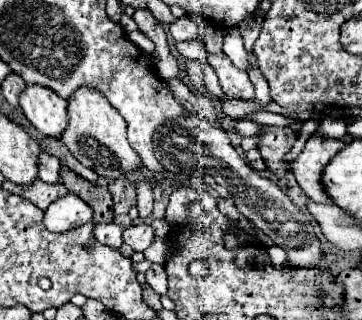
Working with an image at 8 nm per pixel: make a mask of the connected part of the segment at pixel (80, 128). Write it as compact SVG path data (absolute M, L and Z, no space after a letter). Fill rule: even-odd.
M79 88L69 98L69 126L61 140L83 166L91 168L103 178L121 178L121 172L141 172L143 168L141 158L127 140L127 124L123 116L97 90Z

